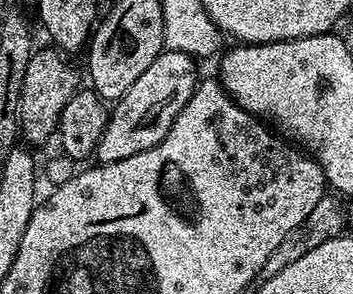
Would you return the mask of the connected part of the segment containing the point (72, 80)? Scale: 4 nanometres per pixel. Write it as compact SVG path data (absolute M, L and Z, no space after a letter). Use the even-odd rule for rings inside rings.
M36 49L29 60L29 68L25 68L25 80L21 80L21 100L19 101L19 129L24 143L32 147L42 142L52 141L59 129L61 112L65 104L80 89L79 74L75 66L58 49ZM32 142L32 143L31 143ZM35 145L35 146L34 146Z

